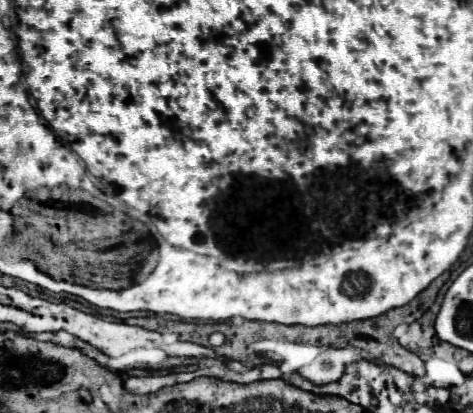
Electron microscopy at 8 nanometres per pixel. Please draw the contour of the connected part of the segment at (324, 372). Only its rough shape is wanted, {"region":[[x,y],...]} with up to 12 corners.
{"region":[[329,348],[297,372],[315,386],[341,380],[345,366],[363,356]]}

